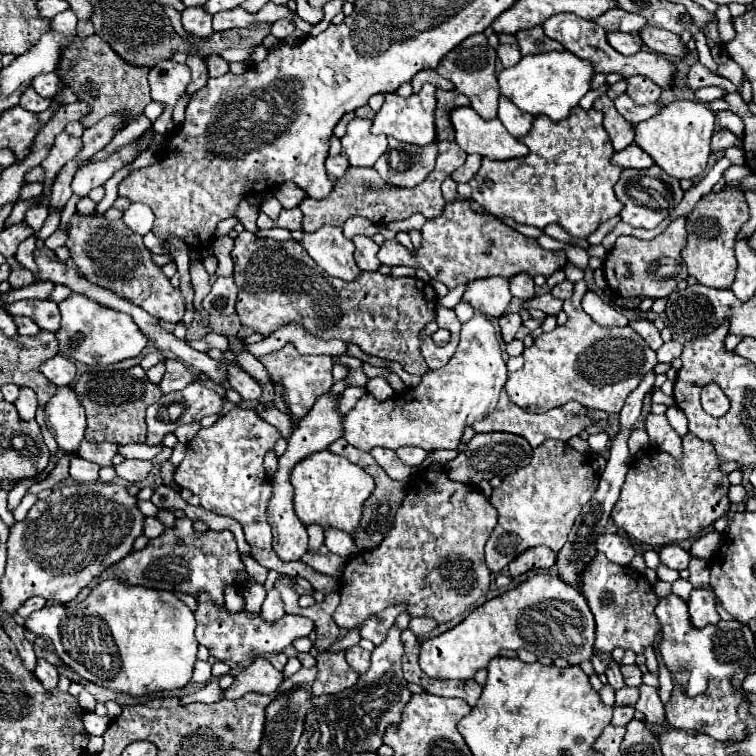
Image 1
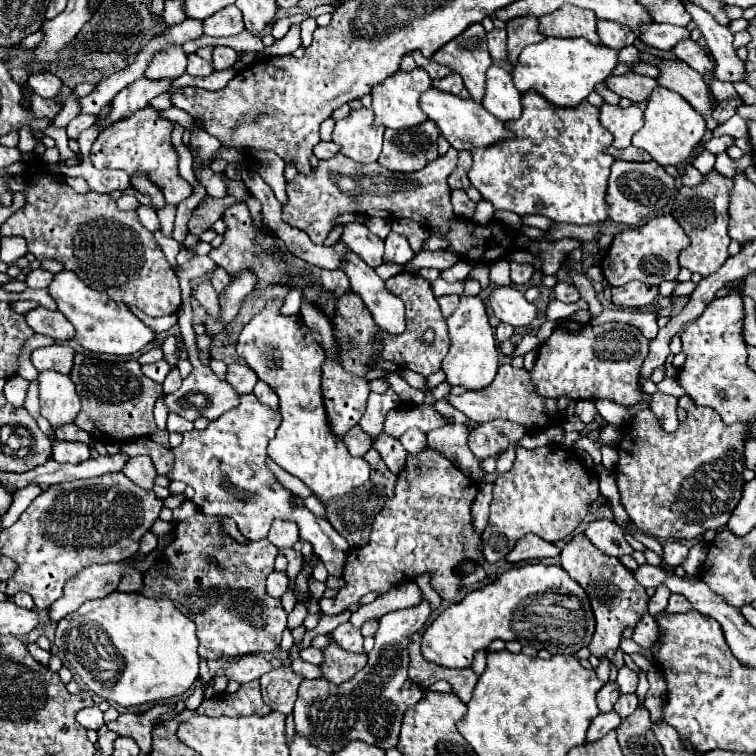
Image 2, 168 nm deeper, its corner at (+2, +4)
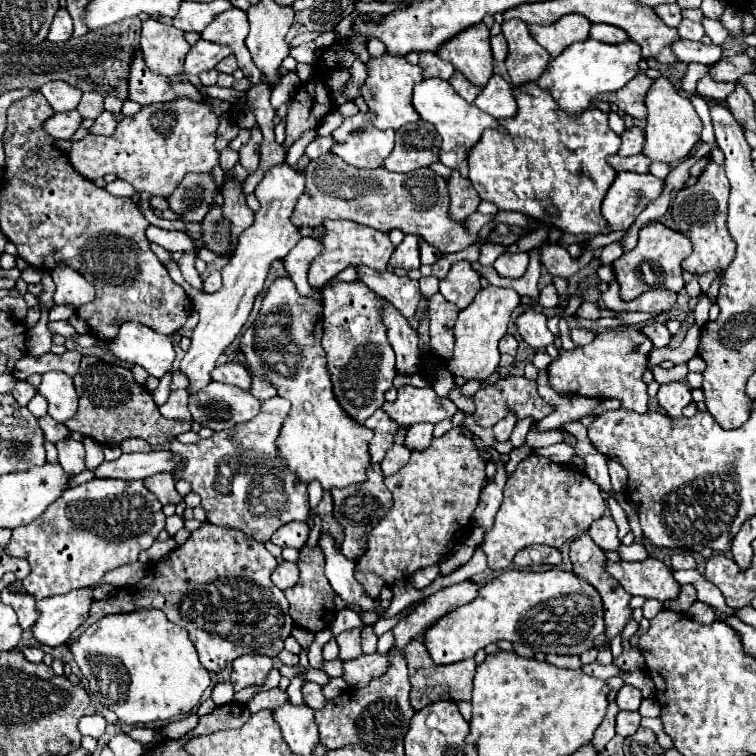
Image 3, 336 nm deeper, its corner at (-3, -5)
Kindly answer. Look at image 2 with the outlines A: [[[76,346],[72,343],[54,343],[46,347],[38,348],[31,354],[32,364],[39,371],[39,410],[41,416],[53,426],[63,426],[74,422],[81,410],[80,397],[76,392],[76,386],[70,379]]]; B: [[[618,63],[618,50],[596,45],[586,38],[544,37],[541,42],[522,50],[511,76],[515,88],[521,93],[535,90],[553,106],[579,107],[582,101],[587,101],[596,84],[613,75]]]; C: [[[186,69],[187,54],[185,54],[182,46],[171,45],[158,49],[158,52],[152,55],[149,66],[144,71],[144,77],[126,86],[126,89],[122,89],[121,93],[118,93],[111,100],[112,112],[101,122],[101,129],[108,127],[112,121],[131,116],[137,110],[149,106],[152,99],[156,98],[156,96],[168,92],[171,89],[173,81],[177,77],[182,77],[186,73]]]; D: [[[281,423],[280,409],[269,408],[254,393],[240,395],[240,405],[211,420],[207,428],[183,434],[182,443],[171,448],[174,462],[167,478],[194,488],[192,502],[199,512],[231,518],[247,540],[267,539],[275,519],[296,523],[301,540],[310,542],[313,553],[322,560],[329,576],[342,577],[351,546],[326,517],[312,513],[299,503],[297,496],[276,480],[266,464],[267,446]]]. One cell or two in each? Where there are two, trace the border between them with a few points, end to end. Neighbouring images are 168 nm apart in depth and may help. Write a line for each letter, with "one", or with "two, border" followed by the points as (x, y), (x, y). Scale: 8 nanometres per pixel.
A: two, border (39, 371), (43, 369), (56, 369), (68, 375)
B: one
C: two, border (144, 77), (149, 79), (166, 77), (173, 80)
D: one

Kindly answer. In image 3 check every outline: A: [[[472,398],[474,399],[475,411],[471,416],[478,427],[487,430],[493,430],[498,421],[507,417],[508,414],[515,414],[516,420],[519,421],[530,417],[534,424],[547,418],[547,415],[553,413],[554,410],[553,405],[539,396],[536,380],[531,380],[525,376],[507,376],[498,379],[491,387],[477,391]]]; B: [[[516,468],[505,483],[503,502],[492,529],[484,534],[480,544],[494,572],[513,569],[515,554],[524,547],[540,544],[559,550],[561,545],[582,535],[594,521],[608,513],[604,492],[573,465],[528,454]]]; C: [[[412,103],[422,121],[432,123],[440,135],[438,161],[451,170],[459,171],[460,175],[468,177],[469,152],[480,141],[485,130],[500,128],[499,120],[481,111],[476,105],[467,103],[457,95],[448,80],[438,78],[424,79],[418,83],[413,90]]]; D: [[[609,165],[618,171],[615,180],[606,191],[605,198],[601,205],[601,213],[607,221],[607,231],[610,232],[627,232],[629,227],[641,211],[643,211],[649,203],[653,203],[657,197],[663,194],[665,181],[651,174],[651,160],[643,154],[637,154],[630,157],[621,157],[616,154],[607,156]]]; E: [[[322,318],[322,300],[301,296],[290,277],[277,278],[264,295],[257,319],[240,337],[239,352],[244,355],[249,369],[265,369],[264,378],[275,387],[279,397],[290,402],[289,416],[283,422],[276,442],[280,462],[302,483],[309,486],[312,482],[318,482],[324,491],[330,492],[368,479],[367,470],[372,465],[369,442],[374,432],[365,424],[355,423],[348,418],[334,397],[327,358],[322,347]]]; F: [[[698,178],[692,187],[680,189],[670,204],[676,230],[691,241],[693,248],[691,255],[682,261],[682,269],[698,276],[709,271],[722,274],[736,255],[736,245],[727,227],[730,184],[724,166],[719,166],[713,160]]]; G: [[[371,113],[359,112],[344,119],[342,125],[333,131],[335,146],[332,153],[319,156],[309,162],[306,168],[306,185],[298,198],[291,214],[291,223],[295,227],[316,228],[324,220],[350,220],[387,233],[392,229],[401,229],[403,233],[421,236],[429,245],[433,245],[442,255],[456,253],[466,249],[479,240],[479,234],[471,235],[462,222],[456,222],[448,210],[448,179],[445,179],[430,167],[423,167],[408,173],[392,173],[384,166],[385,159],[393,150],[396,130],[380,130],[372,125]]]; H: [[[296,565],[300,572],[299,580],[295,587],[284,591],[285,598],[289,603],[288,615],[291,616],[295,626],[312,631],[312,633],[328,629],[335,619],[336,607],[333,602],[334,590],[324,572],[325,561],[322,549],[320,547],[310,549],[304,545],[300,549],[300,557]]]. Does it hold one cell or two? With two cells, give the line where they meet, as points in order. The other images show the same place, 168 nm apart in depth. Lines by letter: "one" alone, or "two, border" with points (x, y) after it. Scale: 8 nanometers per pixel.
A: one
B: one
C: one
D: two, border (618, 172), (620, 170), (649, 172)
E: one
F: one
G: two, border (332, 153), (337, 154), (347, 163), (360, 168), (383, 166)
H: one

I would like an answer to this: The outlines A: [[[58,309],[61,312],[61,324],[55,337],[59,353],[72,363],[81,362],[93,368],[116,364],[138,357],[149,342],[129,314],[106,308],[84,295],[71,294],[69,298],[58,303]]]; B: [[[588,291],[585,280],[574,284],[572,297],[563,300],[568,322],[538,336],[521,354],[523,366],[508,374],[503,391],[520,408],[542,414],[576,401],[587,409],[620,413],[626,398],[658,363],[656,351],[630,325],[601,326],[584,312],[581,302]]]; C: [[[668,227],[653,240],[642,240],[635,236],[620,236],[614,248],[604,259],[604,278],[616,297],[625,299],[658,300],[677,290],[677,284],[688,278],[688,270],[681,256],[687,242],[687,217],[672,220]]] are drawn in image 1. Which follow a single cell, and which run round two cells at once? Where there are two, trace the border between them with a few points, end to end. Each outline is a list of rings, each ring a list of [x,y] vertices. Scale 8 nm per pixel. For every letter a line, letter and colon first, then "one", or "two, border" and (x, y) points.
A: one
B: one
C: one

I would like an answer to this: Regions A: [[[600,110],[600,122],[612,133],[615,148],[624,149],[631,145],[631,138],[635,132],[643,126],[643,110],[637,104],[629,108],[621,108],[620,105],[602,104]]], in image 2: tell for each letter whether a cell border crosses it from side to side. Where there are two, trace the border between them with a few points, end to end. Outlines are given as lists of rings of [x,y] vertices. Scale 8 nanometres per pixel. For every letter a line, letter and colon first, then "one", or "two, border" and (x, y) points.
A: one

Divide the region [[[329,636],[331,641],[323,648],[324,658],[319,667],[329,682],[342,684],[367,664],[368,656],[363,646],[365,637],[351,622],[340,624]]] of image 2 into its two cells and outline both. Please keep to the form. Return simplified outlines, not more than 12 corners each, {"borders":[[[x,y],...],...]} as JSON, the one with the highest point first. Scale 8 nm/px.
{"borders":[[[351,622],[340,624],[329,635],[342,650],[364,653],[361,630]],[[334,641],[323,648],[319,665],[334,684],[353,678],[367,664],[365,653],[342,650]]]}

